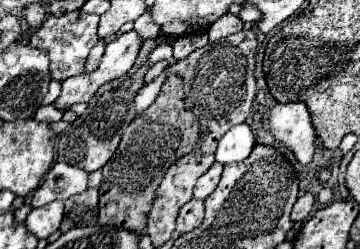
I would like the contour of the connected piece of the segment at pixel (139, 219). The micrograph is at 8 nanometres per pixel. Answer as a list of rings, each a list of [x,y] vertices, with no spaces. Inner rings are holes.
[[[170,75],[162,85],[158,99],[148,107],[148,111],[144,111],[144,115],[134,117],[126,127],[116,153],[102,167],[104,181],[100,185],[98,223],[142,233],[146,229],[152,199],[156,199],[156,187],[160,185],[160,179],[164,179],[164,171],[168,171],[176,159],[192,153],[198,143],[200,121],[184,107],[184,79],[180,79],[180,75]]]

